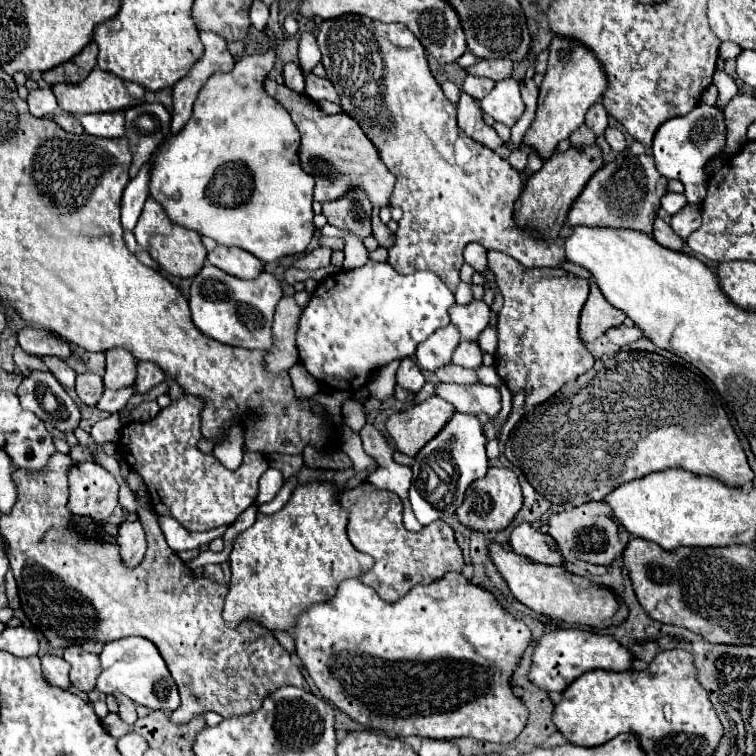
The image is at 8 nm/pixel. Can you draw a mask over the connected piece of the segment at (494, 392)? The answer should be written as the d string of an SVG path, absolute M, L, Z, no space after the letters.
M436 384L436 394L446 402L454 404L454 408L464 414L474 414L474 416L486 414L488 418L496 418L502 408L500 390L496 386Z

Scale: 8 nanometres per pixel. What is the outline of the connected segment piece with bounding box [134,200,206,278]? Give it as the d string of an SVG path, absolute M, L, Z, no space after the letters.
M146 200L144 210L140 214L140 220L134 228L134 236L138 244L154 258L154 262L162 268L164 274L168 276L178 276L178 278L194 278L204 262L206 262L206 248L200 240L200 234L194 230L188 230L180 224L174 224L166 212L160 208L160 204L154 200Z

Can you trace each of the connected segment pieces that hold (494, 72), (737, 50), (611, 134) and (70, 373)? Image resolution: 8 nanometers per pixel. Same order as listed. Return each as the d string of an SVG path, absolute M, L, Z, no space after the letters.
M498 58L498 60L480 60L474 66L466 68L466 74L470 76L478 76L478 78L492 78L494 82L510 78L512 74L512 66L514 62Z
M723 42L721 43L719 48L719 57L724 60L734 59L737 56L739 56L741 52L742 49L737 44L730 42Z
M606 128L606 140L610 144L612 150L620 152L620 150L626 150L626 138L620 130L614 130L614 128Z
M44 356L42 362L48 366L48 370L60 380L60 384L64 388L72 388L74 386L74 378L76 378L76 372L62 360L62 358L56 358L56 356Z

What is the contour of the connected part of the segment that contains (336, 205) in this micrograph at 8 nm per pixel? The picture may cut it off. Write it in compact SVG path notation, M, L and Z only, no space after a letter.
M352 188L346 192L346 196L330 200L322 206L322 214L328 218L328 224L350 230L358 238L366 238L372 234L370 212L372 202L362 188Z

